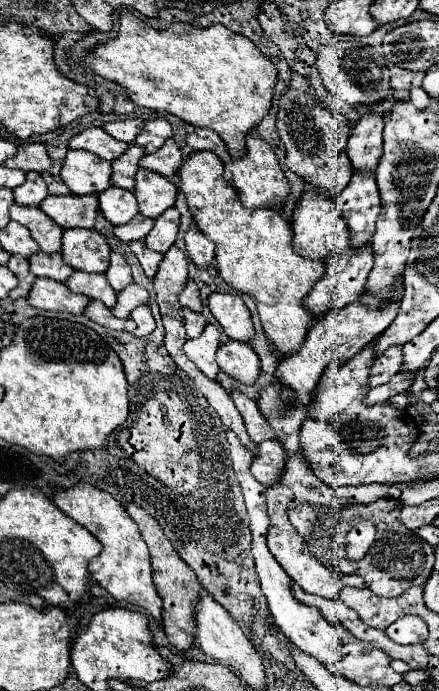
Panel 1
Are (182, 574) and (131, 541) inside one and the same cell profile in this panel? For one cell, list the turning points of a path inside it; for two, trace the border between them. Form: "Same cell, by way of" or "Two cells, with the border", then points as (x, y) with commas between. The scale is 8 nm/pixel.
Two cells, with the border (123, 505), (130, 518), (136, 522), (149, 550), (154, 586), (162, 599), (161, 621)

